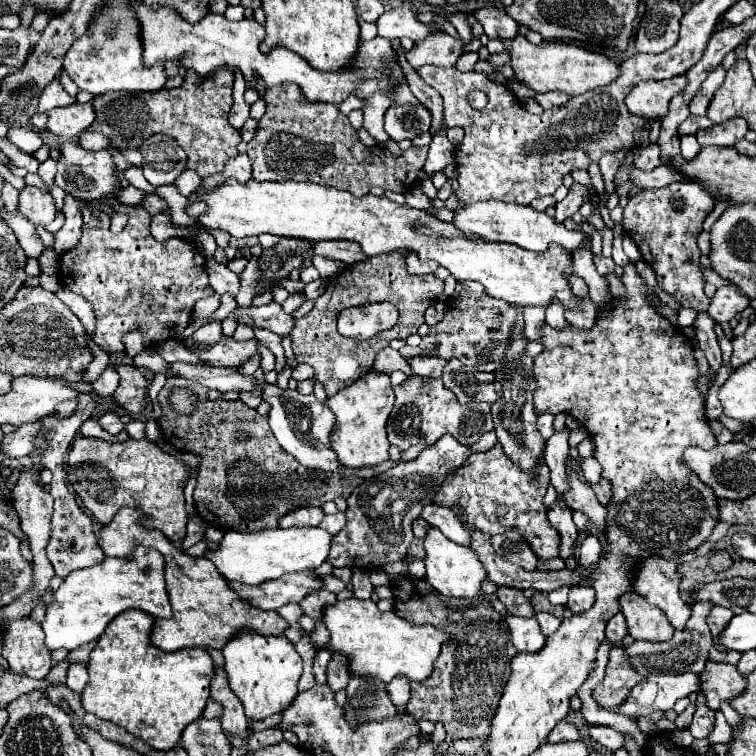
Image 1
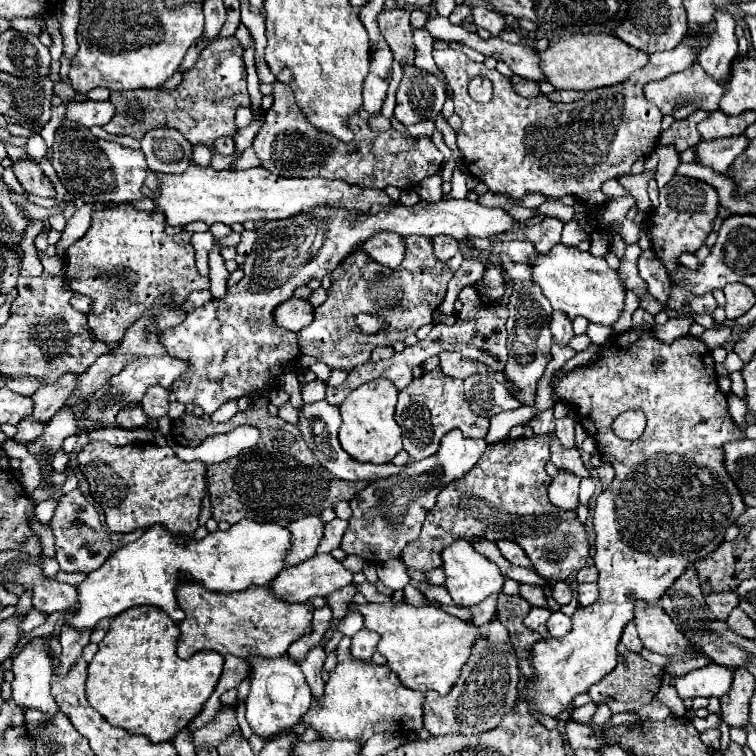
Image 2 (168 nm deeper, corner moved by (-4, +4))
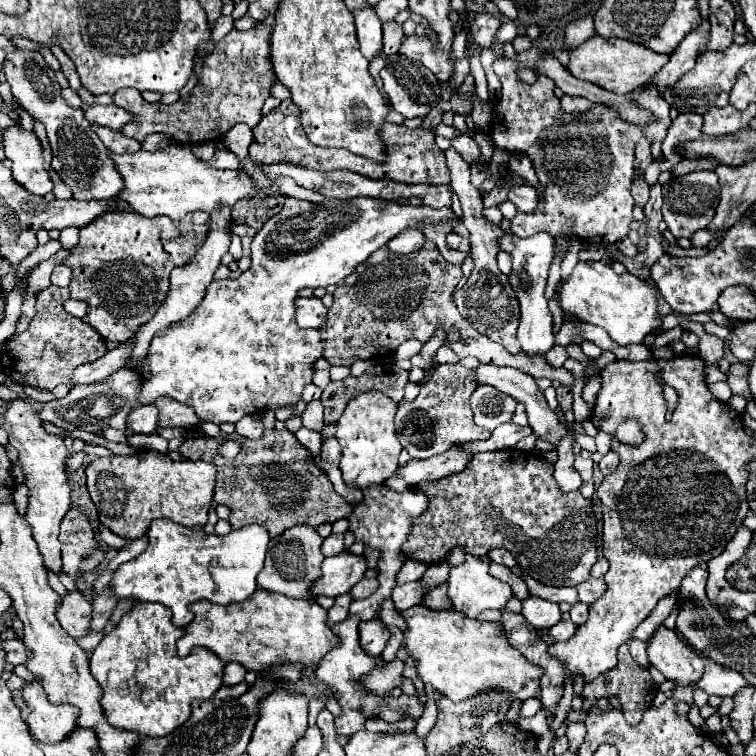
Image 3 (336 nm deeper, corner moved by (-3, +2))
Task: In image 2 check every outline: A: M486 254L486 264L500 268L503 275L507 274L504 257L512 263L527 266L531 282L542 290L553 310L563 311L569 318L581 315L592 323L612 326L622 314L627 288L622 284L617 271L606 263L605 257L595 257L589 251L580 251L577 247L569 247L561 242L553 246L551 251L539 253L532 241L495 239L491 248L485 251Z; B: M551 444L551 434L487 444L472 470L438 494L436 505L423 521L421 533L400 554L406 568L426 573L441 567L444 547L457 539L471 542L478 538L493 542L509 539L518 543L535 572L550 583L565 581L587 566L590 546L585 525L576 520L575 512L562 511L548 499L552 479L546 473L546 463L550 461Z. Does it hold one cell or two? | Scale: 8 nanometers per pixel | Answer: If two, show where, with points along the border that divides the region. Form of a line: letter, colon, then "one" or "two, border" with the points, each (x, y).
A: one
B: one

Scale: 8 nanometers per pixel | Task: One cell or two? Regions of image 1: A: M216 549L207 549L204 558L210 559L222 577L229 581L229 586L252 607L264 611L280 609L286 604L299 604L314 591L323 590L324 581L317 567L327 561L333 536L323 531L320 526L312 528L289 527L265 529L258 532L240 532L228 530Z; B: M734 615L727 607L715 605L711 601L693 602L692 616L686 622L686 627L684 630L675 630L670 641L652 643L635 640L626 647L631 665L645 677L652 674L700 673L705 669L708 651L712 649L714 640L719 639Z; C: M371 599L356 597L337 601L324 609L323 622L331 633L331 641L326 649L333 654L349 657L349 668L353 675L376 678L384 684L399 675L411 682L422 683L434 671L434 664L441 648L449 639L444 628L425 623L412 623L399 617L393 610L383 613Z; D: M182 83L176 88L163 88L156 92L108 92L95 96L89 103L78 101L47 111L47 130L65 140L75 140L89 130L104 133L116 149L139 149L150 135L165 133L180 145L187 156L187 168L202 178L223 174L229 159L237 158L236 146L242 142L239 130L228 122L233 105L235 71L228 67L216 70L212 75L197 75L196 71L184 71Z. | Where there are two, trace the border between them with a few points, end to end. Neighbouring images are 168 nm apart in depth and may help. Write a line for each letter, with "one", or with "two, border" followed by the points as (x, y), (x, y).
A: two, border (316, 570), (307, 568), (287, 573), (258, 585), (246, 585), (239, 581), (229, 582)
B: two, border (715, 605), (706, 618), (708, 629), (714, 639)
C: one
D: two, border (92, 102), (91, 104), (96, 116), (89, 129)

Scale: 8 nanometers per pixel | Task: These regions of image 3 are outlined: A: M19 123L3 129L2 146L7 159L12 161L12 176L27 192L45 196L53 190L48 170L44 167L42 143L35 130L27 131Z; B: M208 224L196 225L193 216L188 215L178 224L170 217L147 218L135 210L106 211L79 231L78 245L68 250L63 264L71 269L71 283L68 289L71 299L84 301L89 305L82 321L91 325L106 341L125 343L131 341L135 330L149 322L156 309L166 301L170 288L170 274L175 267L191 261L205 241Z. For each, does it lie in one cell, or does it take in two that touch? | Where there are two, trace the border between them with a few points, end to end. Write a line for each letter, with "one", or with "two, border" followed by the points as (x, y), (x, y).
A: one
B: one

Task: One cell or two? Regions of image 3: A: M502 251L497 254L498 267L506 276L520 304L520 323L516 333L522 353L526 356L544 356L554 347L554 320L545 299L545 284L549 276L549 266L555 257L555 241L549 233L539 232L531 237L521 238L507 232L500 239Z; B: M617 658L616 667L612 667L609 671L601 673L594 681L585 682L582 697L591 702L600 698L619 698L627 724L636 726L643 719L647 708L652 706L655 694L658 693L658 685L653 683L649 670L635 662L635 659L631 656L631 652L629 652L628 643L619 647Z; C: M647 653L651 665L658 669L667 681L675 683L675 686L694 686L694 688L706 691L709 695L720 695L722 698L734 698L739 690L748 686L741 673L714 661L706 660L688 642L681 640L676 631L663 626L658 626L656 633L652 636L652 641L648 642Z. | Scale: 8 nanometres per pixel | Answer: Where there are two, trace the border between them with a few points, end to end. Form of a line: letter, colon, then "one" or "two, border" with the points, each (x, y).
A: two, border (502, 250), (508, 252), (511, 257), (512, 272), (509, 276)
B: one
C: two, border (706, 660), (703, 674), (694, 686)

